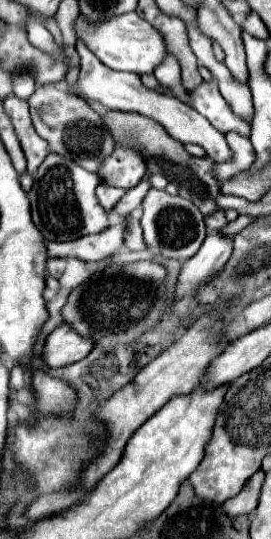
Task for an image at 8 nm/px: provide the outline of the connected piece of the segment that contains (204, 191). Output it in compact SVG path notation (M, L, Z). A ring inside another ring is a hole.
M107 110L103 114L103 122L109 128L115 144L121 146L129 146L135 148L143 154L147 170L151 174L165 174L169 182L177 184L181 190L179 194L187 200L193 200L197 204L197 208L207 216L217 212L219 208L215 206L215 194L219 194L219 180L213 174L213 160L211 158L195 158L191 154L185 152L183 144L177 142L175 138L171 138L167 134L167 130L163 130L161 124L157 124L155 120L143 116L143 114L131 114L131 112L121 112L121 110Z

